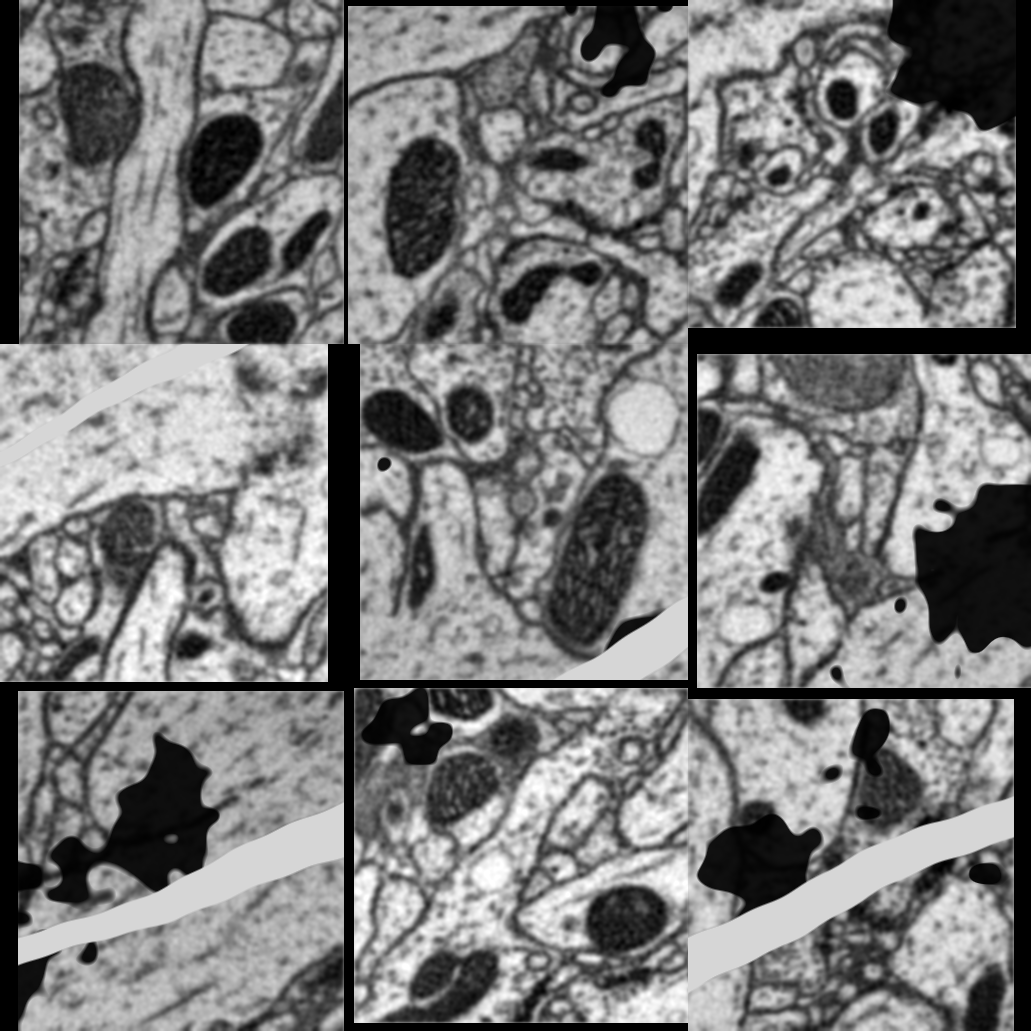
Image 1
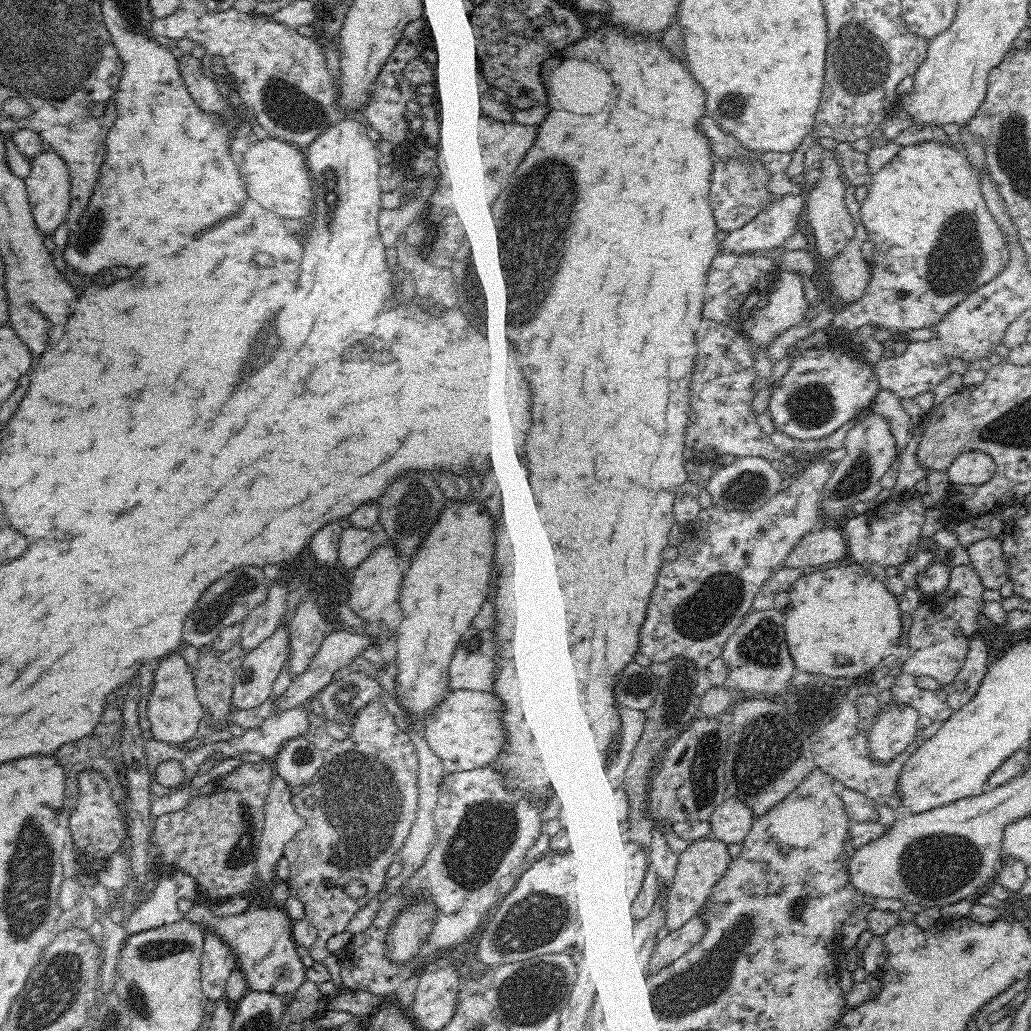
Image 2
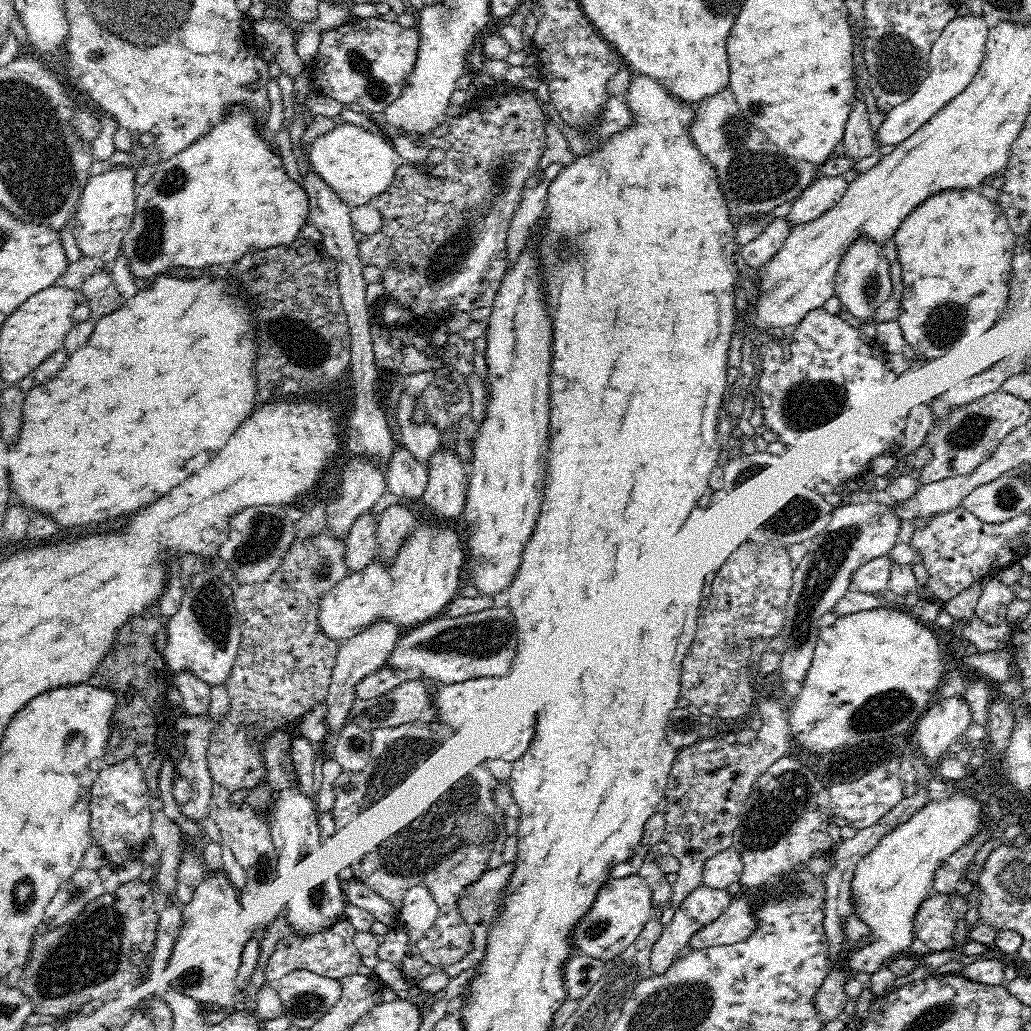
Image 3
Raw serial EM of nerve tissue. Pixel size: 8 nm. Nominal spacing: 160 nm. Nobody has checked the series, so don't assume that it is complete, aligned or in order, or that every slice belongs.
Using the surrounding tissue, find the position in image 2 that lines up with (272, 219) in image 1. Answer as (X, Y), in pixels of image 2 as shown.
(544, 890)

